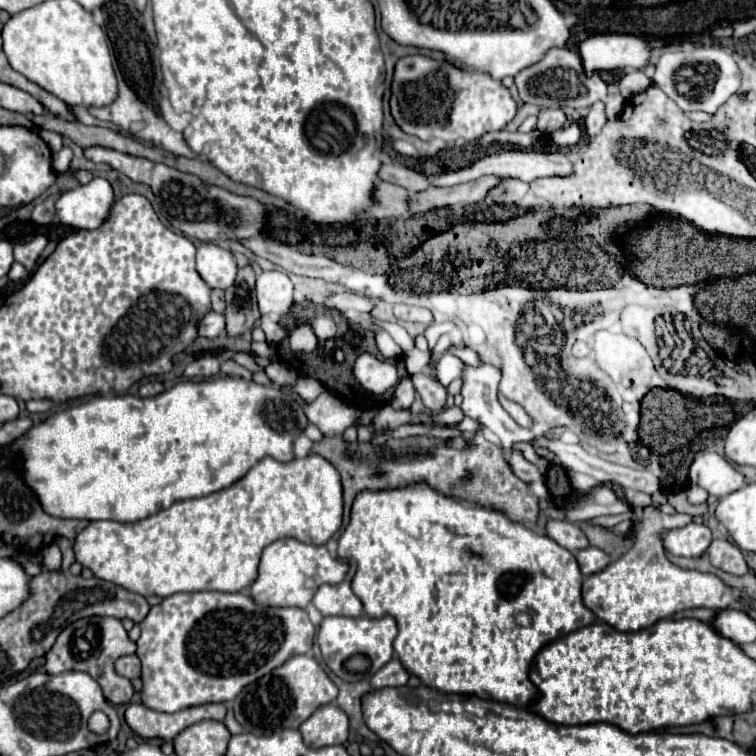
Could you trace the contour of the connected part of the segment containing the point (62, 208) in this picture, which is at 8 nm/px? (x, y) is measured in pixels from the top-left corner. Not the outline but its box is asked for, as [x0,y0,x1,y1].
[56,178,114,228]

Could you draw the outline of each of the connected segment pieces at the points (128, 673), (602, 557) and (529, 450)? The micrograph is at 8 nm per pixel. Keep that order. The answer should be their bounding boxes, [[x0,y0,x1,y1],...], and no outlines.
[[114,654,140,678],[576,546,610,576],[512,442,550,468]]

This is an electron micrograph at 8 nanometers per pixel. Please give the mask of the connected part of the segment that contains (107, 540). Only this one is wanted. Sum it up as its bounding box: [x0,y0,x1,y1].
[74,454,342,596]

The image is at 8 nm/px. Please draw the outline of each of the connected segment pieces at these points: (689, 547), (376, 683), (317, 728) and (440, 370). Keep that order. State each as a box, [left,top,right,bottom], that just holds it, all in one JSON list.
[[664,522,712,558],[370,658,410,690],[298,704,348,748],[436,354,464,386]]

